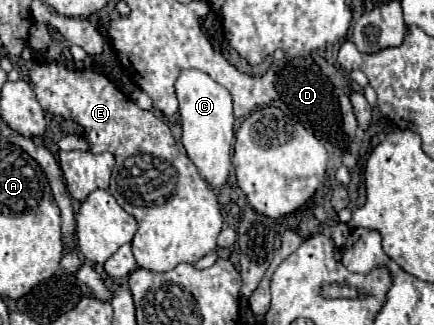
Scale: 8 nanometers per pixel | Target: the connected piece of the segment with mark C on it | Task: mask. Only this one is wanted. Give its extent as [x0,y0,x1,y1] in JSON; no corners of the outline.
[175,69,235,187]

